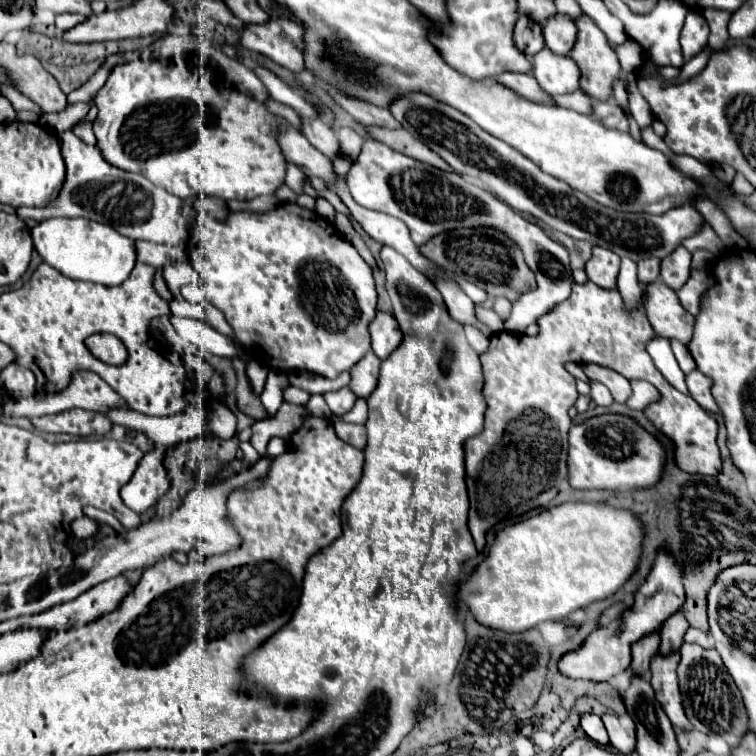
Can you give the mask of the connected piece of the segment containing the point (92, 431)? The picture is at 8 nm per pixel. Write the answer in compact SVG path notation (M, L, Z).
M72 408L60 414L42 416L42 418L30 418L34 428L40 432L52 432L52 434L76 434L76 436L106 436L112 430L112 422L104 418L104 414Z

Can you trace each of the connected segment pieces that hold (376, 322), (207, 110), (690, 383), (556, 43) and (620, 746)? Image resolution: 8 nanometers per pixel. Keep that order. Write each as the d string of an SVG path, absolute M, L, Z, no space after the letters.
M376 312L376 318L370 324L370 336L372 336L372 350L380 360L386 360L402 340L402 332L396 324L396 318L388 312Z
M136 58L128 64L118 64L110 72L106 84L96 92L96 106L98 106L98 116L94 120L94 134L104 160L108 160L110 164L116 164L116 168L124 168L126 172L140 172L142 176L148 176L152 184L172 192L174 196L186 198L186 192L190 192L190 194L206 194L222 200L254 200L264 194L274 194L284 184L288 162L284 160L284 154L280 152L280 144L276 144L276 132L280 132L280 126L288 124L288 120L270 112L256 98L226 84L222 78L218 78L218 74L210 66L194 68L194 70L178 70L178 66L166 58L148 58L148 60Z
M692 370L688 376L686 376L686 386L688 386L688 392L690 396L708 412L718 412L718 406L710 394L710 386L712 386L712 380L706 378L702 372L698 370Z
M556 14L542 28L544 28L544 40L548 50L556 52L558 56L570 54L576 40L576 26L568 16Z
M602 714L602 722L608 730L610 736L610 744L620 752L620 754L630 754L634 750L636 744L632 744L632 736L636 736L634 732L626 732L618 720L616 714Z

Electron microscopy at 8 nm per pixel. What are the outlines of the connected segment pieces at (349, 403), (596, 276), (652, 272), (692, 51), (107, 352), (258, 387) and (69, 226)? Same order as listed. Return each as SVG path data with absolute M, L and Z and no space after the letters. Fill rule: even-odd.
M344 386L344 388L336 390L336 392L326 392L326 394L322 394L322 396L324 396L326 404L330 406L330 410L332 410L334 414L344 414L344 412L348 412L348 410L354 406L354 402L356 402L356 394L354 394L348 386Z
M592 248L592 258L586 262L588 280L598 284L600 288L616 288L616 276L620 268L620 256L616 252L608 252L606 248Z
M648 258L638 262L638 280L640 284L648 284L652 280L658 280L660 274L660 258Z
M690 12L686 16L686 24L680 34L680 46L682 46L682 56L688 62L694 58L704 46L708 44L708 22L704 20L702 14Z
M92 334L86 340L86 348L92 352L92 356L102 360L104 364L116 364L118 366L118 364L124 364L128 358L126 346L114 334Z
M250 360L248 362L248 378L250 378L250 384L252 384L256 394L262 392L262 386L266 382L266 374L268 374L268 366L266 364L260 364L258 360Z
M50 218L32 228L34 248L40 252L46 264L54 266L68 278L98 282L106 286L122 284L132 268L136 266L136 248L134 240L122 236L108 224L100 224L84 218Z

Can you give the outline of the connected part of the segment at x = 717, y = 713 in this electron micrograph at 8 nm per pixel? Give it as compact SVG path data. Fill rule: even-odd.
M684 642L680 648L680 656L682 660L678 666L678 678L688 720L694 724L696 730L704 734L718 734L732 748L736 748L736 744L740 744L742 736L748 732L748 714L744 712L740 690L736 688L732 676L728 676L720 654L716 650Z

